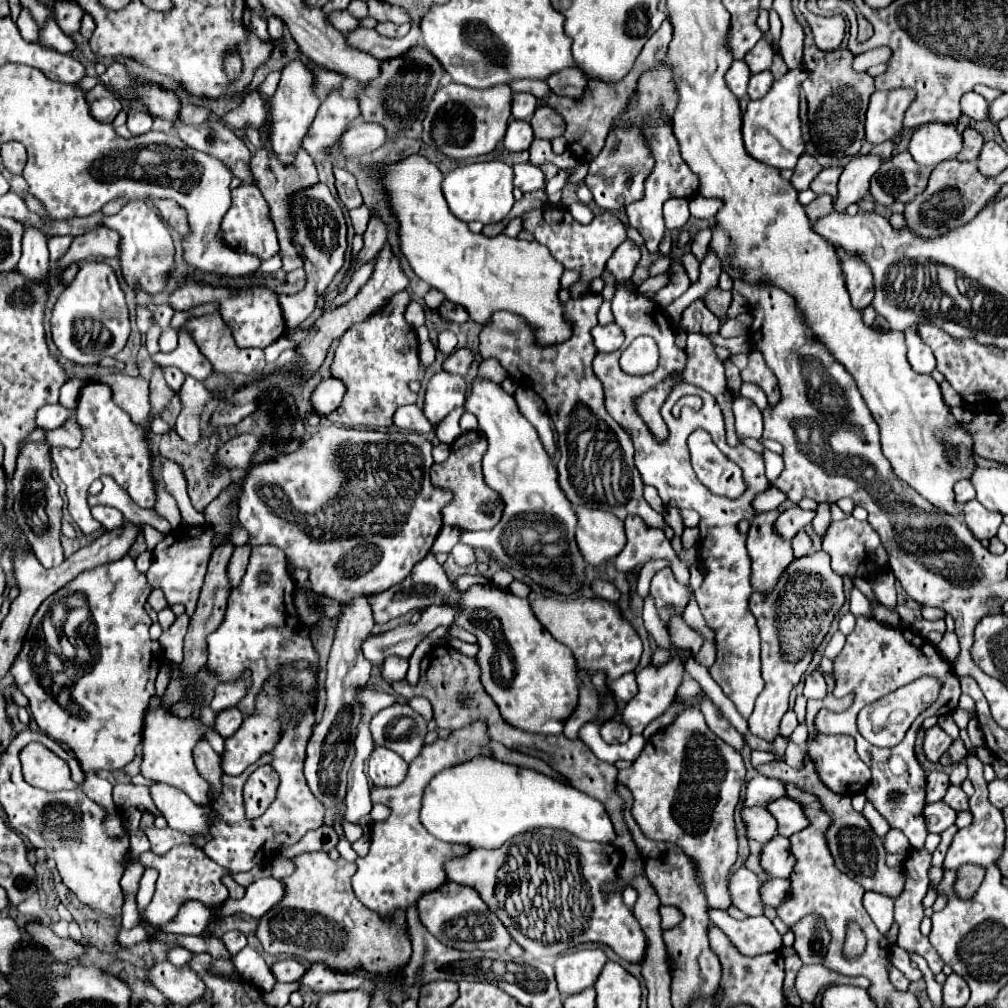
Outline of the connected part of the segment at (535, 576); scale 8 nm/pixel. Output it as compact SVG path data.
M473 379L471 395L467 395L463 407L477 417L479 431L489 441L483 457L483 475L485 483L499 491L505 501L505 513L491 531L463 531L461 543L491 549L503 565L525 571L533 581L555 593L567 597L581 595L589 585L583 575L585 561L575 543L575 511L557 485L557 469L545 453L535 427L523 419L515 399L489 379Z

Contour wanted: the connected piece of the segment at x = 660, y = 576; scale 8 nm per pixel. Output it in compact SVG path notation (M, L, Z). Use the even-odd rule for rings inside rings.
M669 567L657 571L655 577L651 579L651 595L655 599L655 605L663 623L669 621L673 609L683 611L687 605L687 589L675 581L673 571ZM667 605L673 605L673 609Z

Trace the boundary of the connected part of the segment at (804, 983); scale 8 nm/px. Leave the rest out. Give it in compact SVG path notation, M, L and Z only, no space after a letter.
M803 965L795 977L795 989L803 1003L813 1005L817 999L817 993L823 987L831 985L857 985L863 989L869 987L870 982L863 976L843 977L839 973L833 973L821 965Z

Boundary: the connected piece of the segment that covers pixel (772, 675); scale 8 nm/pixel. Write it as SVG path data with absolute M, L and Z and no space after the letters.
M825 551L793 559L769 595L753 591L749 609L755 615L761 633L761 675L765 679L765 689L759 693L755 711L749 717L749 729L753 735L767 741L773 741L779 735L779 721L787 711L789 693L801 681L815 649L829 633L831 623L843 603L843 579L831 571L829 555Z

